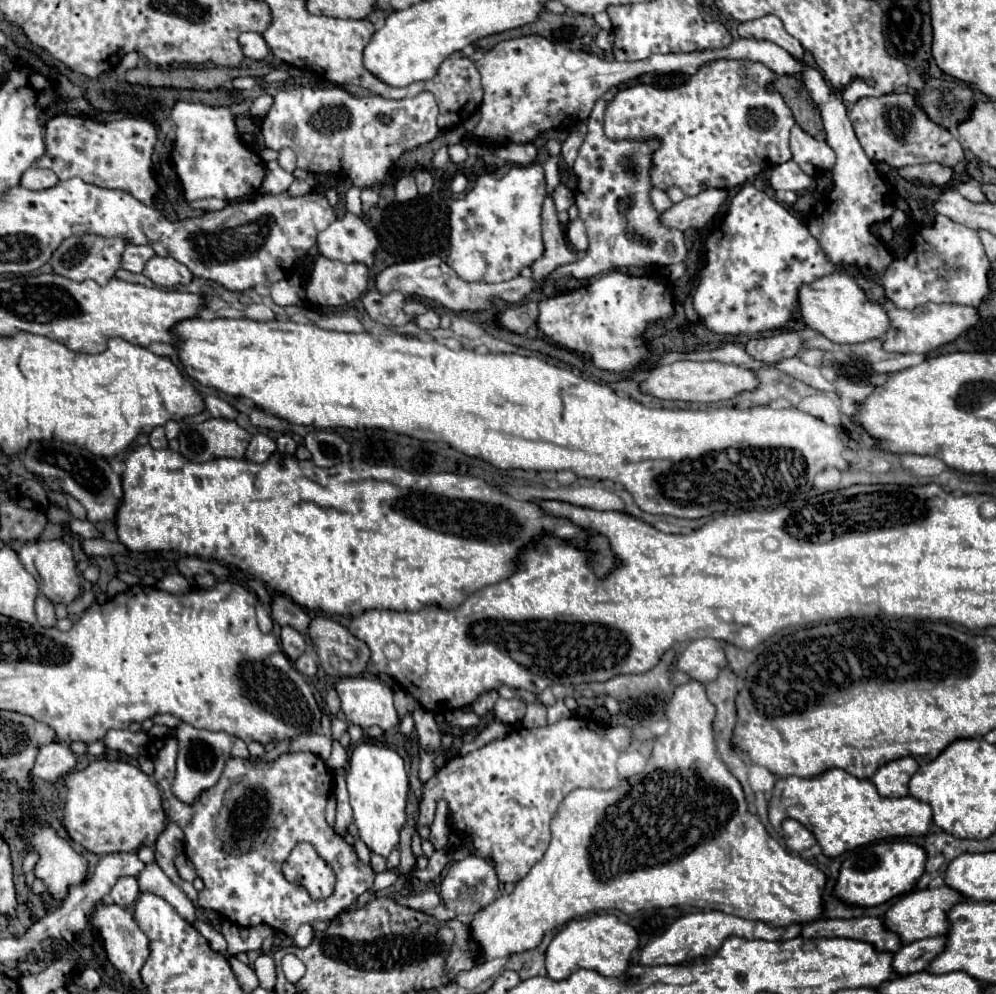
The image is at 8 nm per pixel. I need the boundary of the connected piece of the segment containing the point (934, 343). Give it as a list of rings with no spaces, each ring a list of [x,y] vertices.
[[[926,303],[912,311],[890,309],[888,317],[892,321],[892,327],[884,337],[884,349],[890,353],[928,353],[932,349],[938,349],[940,345],[954,341],[956,337],[960,337],[964,331],[968,331],[980,321],[976,307],[966,307],[956,303],[940,303],[940,305]]]

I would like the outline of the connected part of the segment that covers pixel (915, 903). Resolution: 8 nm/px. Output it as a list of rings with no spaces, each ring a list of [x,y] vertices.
[[[942,885],[938,889],[924,889],[924,891],[914,891],[908,893],[904,897],[898,899],[898,903],[894,903],[886,915],[884,915],[884,927],[892,933],[896,933],[900,937],[902,945],[908,945],[912,941],[918,939],[926,939],[926,937],[940,937],[948,933],[948,919],[946,913],[952,905],[956,905],[958,901],[962,901],[962,895],[956,893],[954,889]]]

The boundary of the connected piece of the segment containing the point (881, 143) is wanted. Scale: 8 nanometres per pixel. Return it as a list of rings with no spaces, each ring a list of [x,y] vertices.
[[[888,93],[882,97],[862,97],[854,103],[850,111],[850,121],[864,153],[874,163],[888,163],[894,169],[906,165],[940,163],[946,167],[956,167],[964,159],[964,149],[952,133],[938,123],[930,121],[928,115],[916,105],[912,93]]]

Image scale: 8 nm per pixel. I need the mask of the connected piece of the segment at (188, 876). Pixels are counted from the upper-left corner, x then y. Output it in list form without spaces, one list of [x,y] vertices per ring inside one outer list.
[[[178,855],[176,861],[174,861],[174,865],[176,865],[176,869],[178,869],[178,875],[180,875],[184,881],[190,881],[190,883],[194,881],[196,871],[194,871],[194,865],[188,861],[188,857]]]

